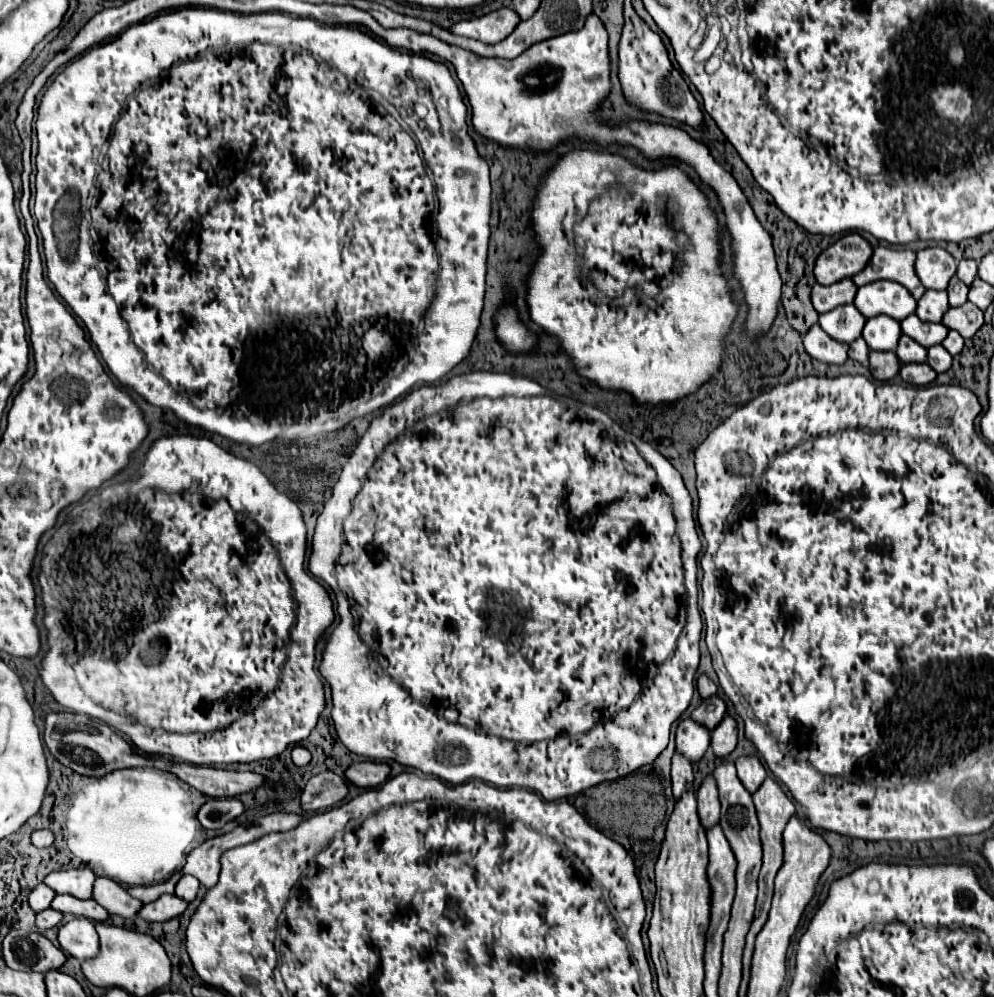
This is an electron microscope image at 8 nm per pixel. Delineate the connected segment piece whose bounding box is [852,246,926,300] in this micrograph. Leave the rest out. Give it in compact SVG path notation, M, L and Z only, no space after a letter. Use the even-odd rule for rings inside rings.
M874 248L870 262L862 272L858 272L852 280L856 286L864 286L876 280L892 280L910 290L910 294L918 300L926 292L922 282L914 272L914 256L912 250L892 250L892 248Z

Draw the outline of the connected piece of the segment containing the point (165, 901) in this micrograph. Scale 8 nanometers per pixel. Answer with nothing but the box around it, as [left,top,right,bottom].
[138,894,188,922]

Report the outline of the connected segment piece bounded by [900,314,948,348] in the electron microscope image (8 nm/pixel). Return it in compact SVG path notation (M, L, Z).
M910 314L900 322L902 332L914 338L924 348L930 348L934 344L940 344L948 336L948 328L942 322L922 322L916 314Z

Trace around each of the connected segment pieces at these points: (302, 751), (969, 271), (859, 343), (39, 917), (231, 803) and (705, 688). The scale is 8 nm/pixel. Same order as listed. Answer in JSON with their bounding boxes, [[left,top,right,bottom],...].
[[292,746,310,766],[956,260,978,286],[848,338,870,364],[36,908,64,930],[198,798,244,828],[696,674,716,698]]

